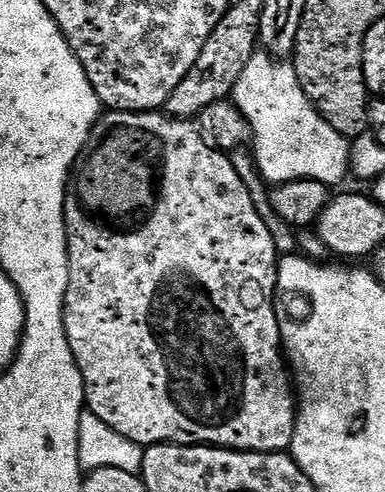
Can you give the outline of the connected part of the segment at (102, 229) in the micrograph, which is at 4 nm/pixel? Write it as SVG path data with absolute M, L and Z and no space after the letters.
M108 112L96 123L96 128L93 130L91 138L88 139L87 147L75 167L74 185L70 192L64 195L64 227L68 229L68 287L64 297L64 327L70 344L70 352L82 372L84 400L87 409L94 416L98 416L98 420L110 424L110 428L114 428L114 432L126 436L126 440L134 440L145 448L161 444L179 444L181 446L207 444L233 450L247 450L253 454L279 455L280 450L287 451L291 447L296 427L298 402L294 397L294 386L290 381L289 371L286 369L286 358L282 353L278 316L276 315L278 253L269 229L266 228L262 217L258 216L258 211L254 208L254 202L246 184L243 183L242 176L235 170L233 159L225 151L216 150L208 145L203 139L201 131L199 129L196 131L191 125L193 125L191 121L169 117L164 112Z

